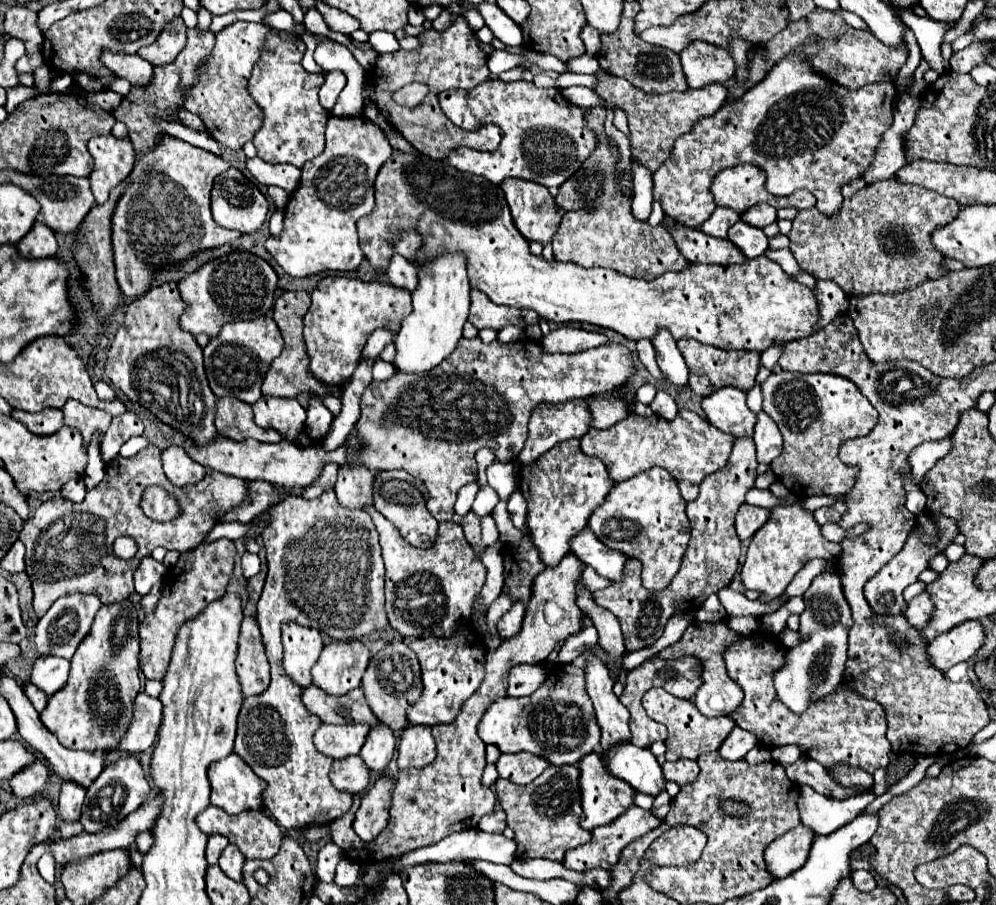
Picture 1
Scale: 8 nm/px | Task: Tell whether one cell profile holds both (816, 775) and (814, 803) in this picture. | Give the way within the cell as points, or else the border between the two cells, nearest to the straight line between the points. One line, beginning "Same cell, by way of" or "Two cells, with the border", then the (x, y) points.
Two cells, with the border (800, 787), (803, 787), (804, 785), (809, 785), (813, 790), (816, 790), (819, 794), (839, 800), (847, 800), (847, 798), (873, 791)

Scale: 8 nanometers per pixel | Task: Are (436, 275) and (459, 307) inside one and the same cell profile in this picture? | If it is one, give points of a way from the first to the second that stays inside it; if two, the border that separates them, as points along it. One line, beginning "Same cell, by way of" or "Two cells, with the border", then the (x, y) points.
Same cell, by way of (459, 304)

